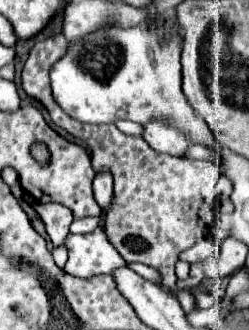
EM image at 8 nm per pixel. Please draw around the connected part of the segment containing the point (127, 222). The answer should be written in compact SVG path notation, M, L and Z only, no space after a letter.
M62 34L36 42L22 68L22 88L48 110L52 122L68 134L86 142L92 154L94 170L108 168L114 176L114 206L106 214L106 236L124 260L142 262L160 272L160 286L176 288L174 264L178 254L196 242L196 218L200 208L200 186L222 176L220 168L210 160L170 158L150 150L142 138L126 136L114 124L82 124L60 110L50 92L50 66L64 56L68 40Z

